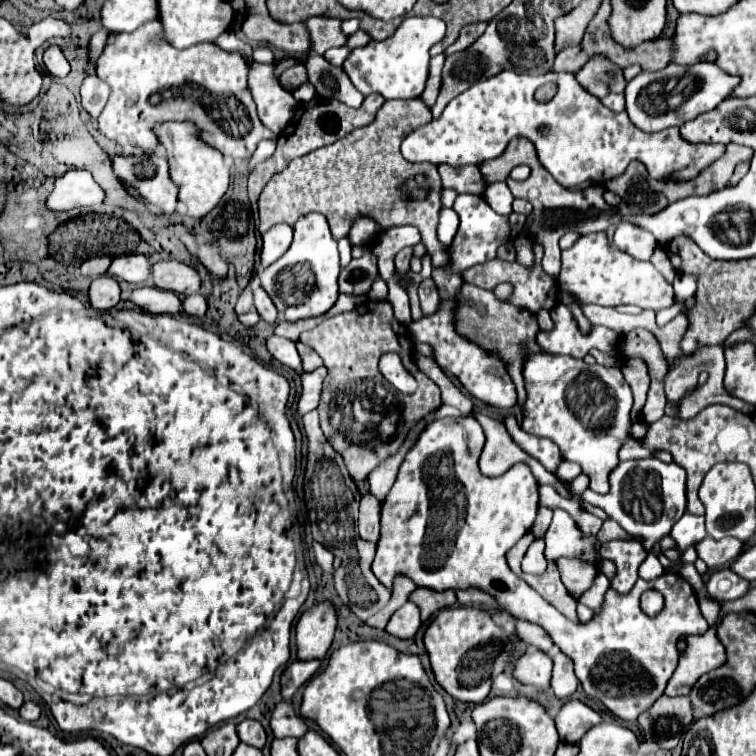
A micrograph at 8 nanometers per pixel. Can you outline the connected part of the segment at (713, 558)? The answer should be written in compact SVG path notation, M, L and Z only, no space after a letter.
M705 537L701 543L697 543L697 553L707 563L709 569L715 569L735 561L737 555L741 553L741 547L743 547L743 541L739 539L715 541L713 537Z

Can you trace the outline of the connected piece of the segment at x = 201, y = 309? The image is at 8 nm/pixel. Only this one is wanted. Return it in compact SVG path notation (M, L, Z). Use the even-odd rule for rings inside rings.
M195 293L195 295L189 295L183 299L181 303L181 309L191 315L191 317L203 317L205 315L205 309L207 309L207 301L203 295Z

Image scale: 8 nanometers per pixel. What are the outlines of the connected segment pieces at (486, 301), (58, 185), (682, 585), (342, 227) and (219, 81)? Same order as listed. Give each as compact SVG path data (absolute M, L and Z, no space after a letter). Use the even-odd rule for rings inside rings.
M465 283L459 297L457 297L457 331L465 335L467 339L479 343L489 353L499 353L499 347L503 353L499 353L501 359L509 359L507 369L517 385L519 401L517 407L523 411L523 399L525 399L525 383L523 383L523 363L526 356L534 353L545 353L537 344L535 337L539 331L536 316L526 309L515 307L509 303L499 303L491 291L485 291L481 287L475 287L471 283Z
M71 169L55 179L53 191L45 205L51 211L69 211L75 207L91 207L103 203L103 189L95 183L91 173Z
M443 417L431 421L417 437L415 445L405 455L395 485L385 497L381 511L381 541L373 560L373 573L383 585L391 589L391 581L397 573L411 577L419 587L435 591L445 589L471 589L477 587L489 593L497 607L515 619L525 619L547 631L551 641L575 663L575 675L579 677L585 693L599 699L611 713L623 721L635 721L639 713L651 707L661 695L675 671L675 643L681 635L699 635L707 631L707 621L699 611L697 595L693 587L677 573L665 573L653 581L637 579L635 587L627 595L617 595L613 589L607 591L601 615L593 617L583 625L575 625L553 605L549 605L535 589L519 579L507 565L505 553L529 531L539 509L539 483L533 477L527 463L515 463L501 477L485 477L479 471L479 455L485 445L485 433L473 417ZM647 589L657 589L665 597L665 607L657 617L647 617L639 609L639 597Z
M421 99L385 101L373 123L351 131L347 137L331 145L325 145L313 153L307 153L291 161L291 165L285 171L271 177L271 181L265 185L259 197L259 221L261 221L259 231L265 233L277 223L293 225L299 217L307 213L323 213L329 221L335 239L347 237L351 225L359 217L373 219L383 231L389 227L397 227L399 223L437 223L437 213L441 209L439 203L441 181L439 181L437 167L431 163L409 163L401 157L399 151L401 141L411 131L415 131L415 127L421 127L429 121L431 121L431 111Z
M149 21L147 25L141 25L131 33L111 33L107 37L105 49L97 61L99 79L103 79L111 87L109 101L101 117L97 119L103 135L107 135L109 139L115 139L117 135L127 135L131 145L149 151L157 143L151 131L157 121L187 119L199 127L203 141L207 141L211 147L219 149L223 155L233 159L249 159L261 139L277 139L277 135L271 133L271 129L267 129L257 117L255 101L247 85L249 67L241 53L223 51L215 43L199 43L187 49L175 49L165 41L161 41L159 33L161 33L161 23Z

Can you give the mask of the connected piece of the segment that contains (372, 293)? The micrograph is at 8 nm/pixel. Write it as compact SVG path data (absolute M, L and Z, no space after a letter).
M377 277L377 279L373 281L373 285L371 285L371 289L369 289L367 297L369 300L386 300L387 283L385 283L381 277Z

